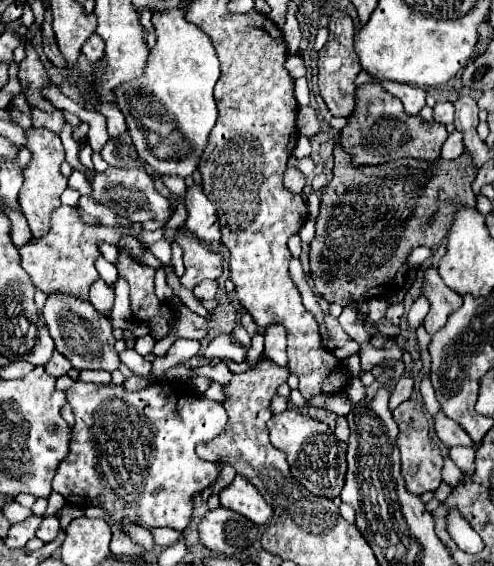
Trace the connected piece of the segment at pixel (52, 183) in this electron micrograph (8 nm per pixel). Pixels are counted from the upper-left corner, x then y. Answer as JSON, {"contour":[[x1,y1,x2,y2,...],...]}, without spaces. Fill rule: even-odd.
{"contour":[[45,128,27,130,27,140,29,140,27,148,31,150,33,158,27,164,27,168,23,170,25,184,23,184,23,188,19,192,19,204,21,204,23,216,29,222,33,238,43,238,51,228,51,212,61,206,59,196,67,188,67,178,59,170,59,166,65,160,65,150,61,146,59,136,55,132,51,132,51,130,45,130]]}

